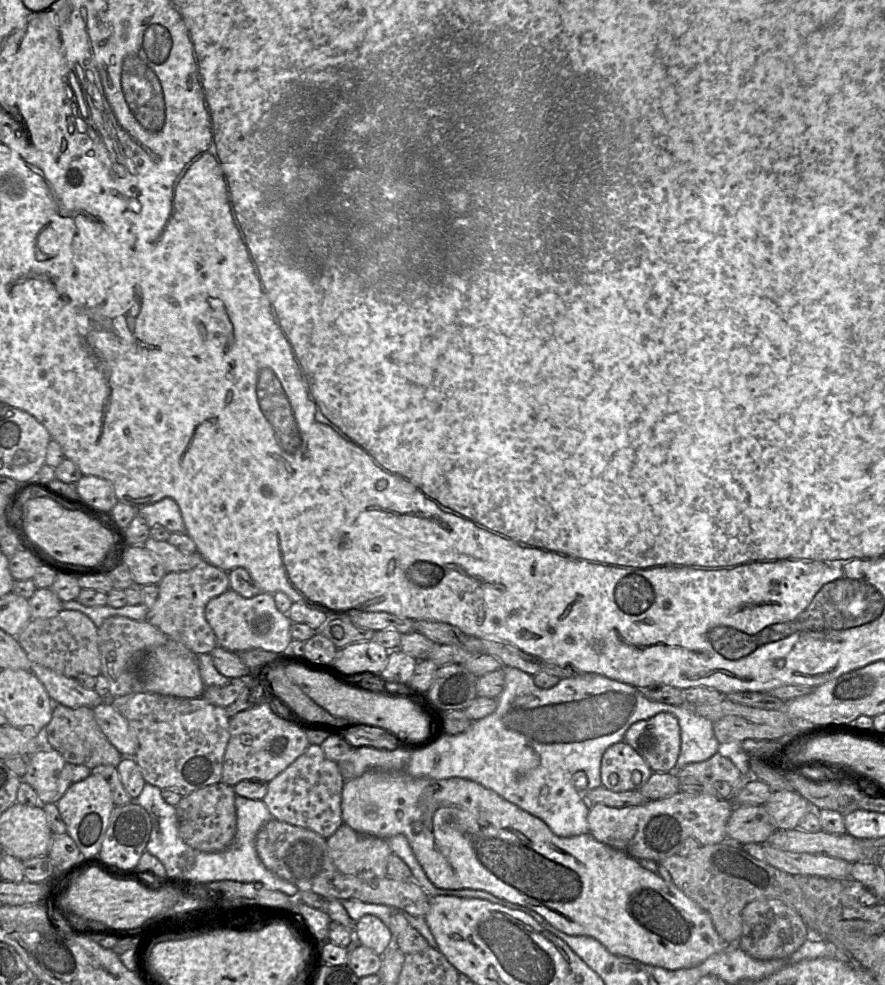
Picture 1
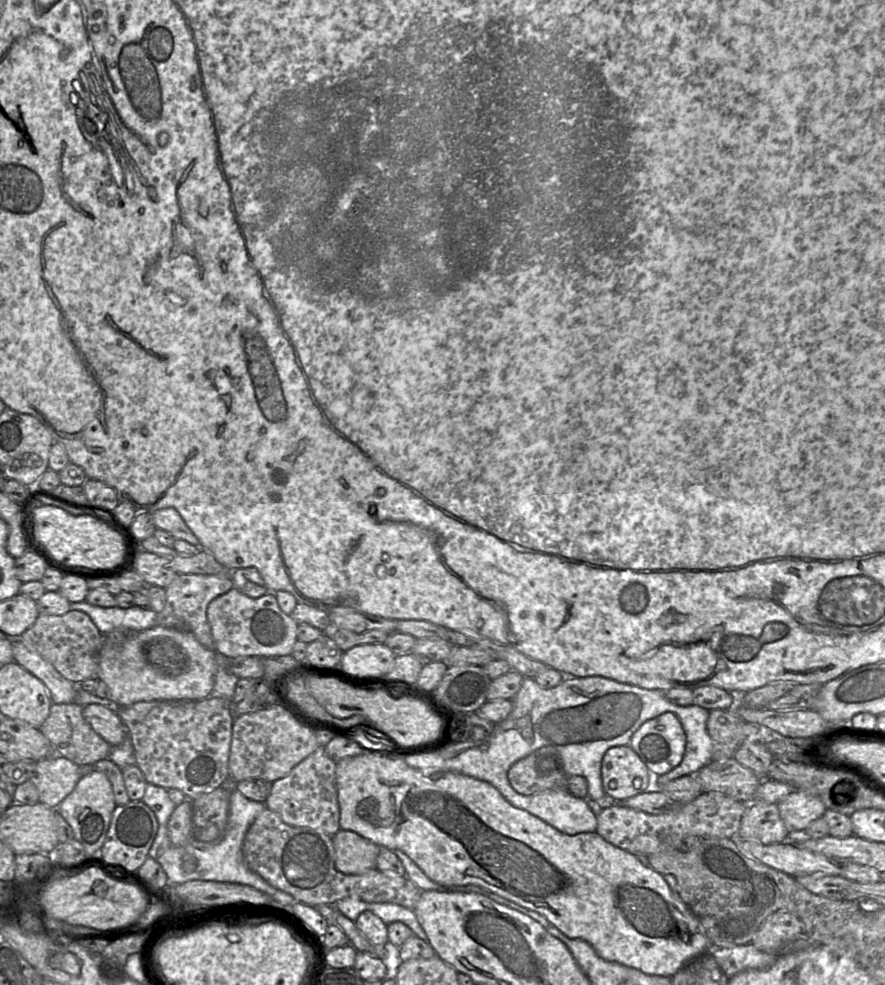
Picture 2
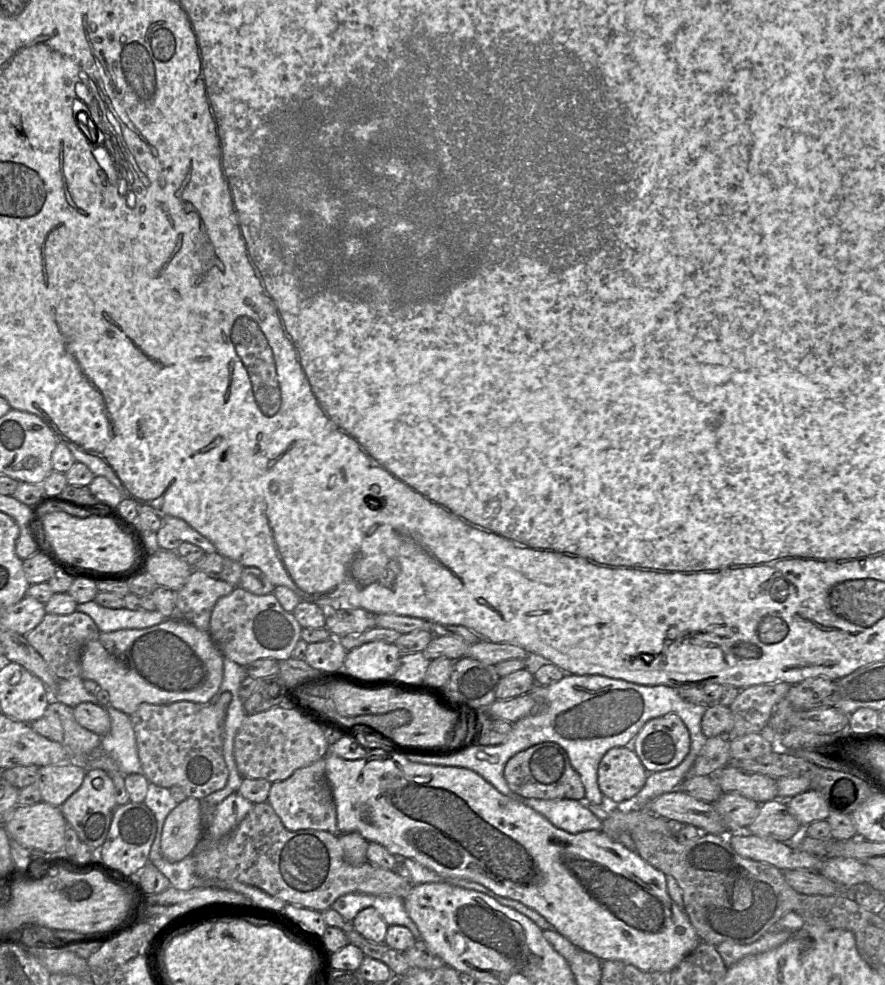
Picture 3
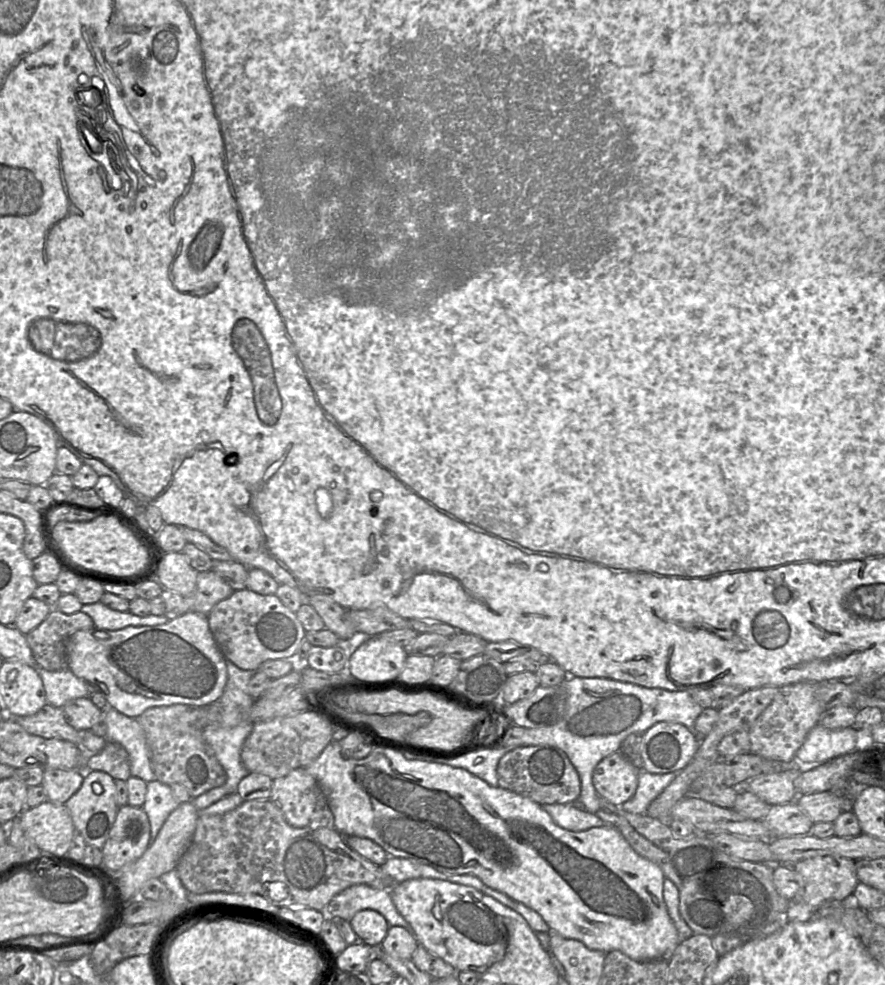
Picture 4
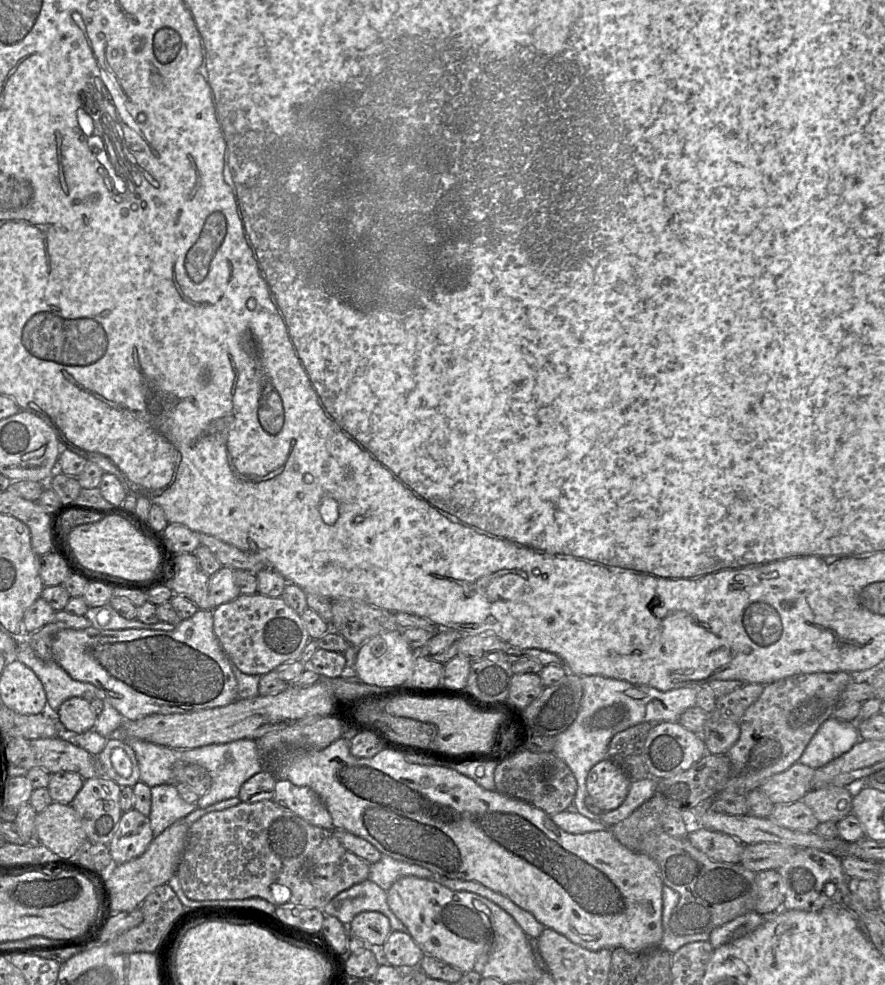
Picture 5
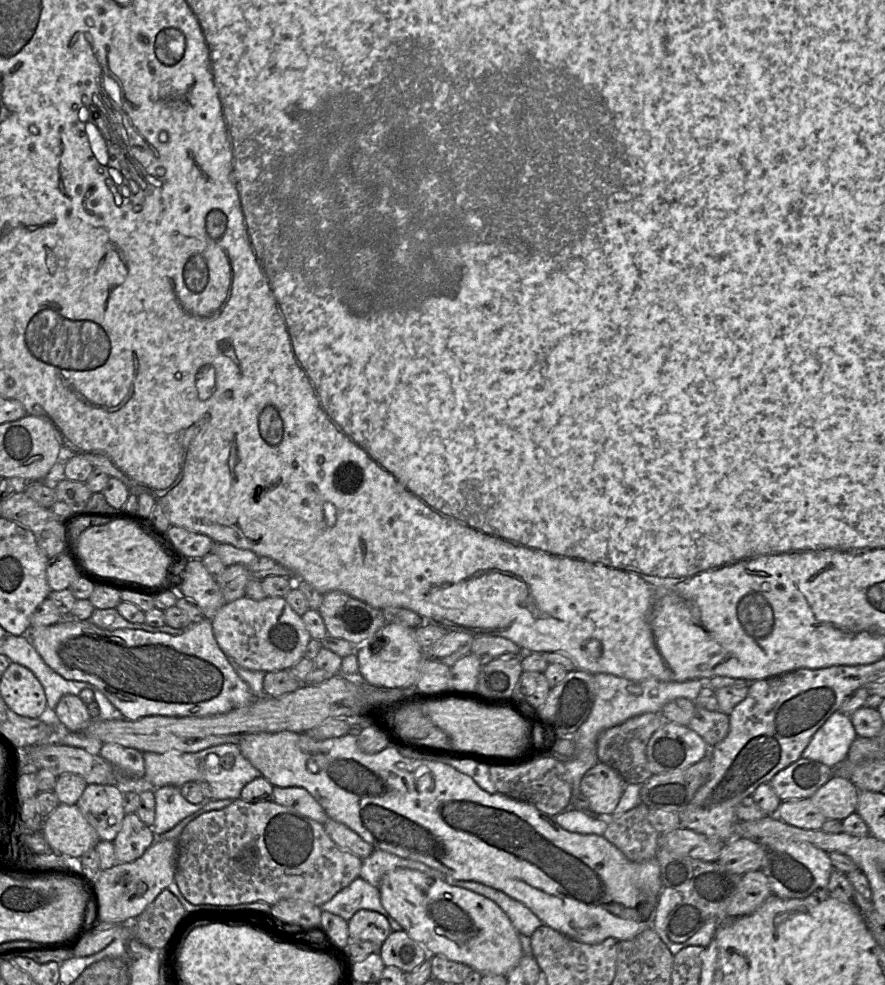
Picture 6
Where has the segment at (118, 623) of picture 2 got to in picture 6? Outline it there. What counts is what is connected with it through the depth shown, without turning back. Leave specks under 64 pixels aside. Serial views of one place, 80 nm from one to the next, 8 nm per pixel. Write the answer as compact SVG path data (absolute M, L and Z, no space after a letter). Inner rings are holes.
M95 608L90 619L96 626L108 629L140 629L147 632L156 633L163 632L171 635L180 635L185 632L182 628L172 628L168 625L161 627L153 627L144 623L131 623L119 614L116 608L98 609Z

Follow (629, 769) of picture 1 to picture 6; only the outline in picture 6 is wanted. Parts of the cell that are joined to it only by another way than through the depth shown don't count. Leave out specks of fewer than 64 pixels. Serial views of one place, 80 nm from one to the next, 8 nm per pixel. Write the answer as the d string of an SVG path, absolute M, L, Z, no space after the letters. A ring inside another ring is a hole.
M598 762L583 775L580 791L587 798L591 813L608 815L615 810L625 784L617 771Z

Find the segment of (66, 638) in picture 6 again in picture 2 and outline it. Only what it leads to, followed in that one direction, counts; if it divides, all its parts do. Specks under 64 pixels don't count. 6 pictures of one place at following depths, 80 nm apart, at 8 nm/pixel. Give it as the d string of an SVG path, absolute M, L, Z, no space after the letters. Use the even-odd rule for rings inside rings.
M155 625L143 631L130 633L122 642L111 642L111 640L105 640L105 636L103 635L103 645L98 662L98 678L96 680L100 680L107 685L111 694L111 701L117 707L128 707L141 701L201 700L207 698L213 689L216 671L217 652L215 649L209 649L203 646L195 636L188 631Z

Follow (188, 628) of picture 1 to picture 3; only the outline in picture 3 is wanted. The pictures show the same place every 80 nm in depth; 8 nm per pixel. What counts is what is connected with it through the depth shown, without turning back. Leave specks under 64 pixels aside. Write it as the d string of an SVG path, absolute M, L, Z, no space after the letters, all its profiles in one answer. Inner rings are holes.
M193 570L185 585L177 592L172 616L166 619L182 620L209 632L214 605L220 598L229 595L234 588L225 581Z

